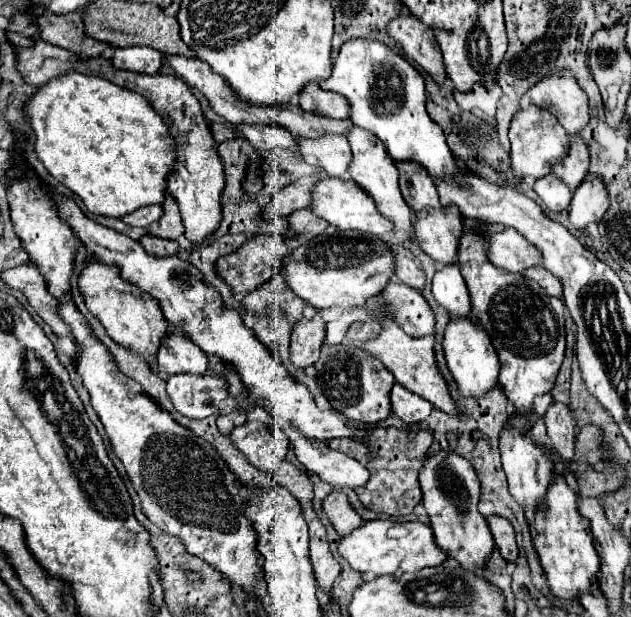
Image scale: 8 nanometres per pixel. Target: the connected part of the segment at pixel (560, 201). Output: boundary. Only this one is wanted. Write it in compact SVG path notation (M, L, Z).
M553 174L551 176L543 176L541 180L537 180L533 190L539 194L543 204L551 212L555 212L555 214L563 212L571 204L571 192L569 192L569 188L565 188L565 184L561 184L561 178L557 178Z

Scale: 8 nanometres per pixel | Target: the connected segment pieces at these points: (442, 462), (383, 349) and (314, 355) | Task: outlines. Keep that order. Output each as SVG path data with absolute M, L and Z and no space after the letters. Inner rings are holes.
M439 450L427 458L419 472L419 484L423 490L423 506L431 518L437 544L455 558L461 568L475 570L483 568L495 546L493 536L487 528L487 520L477 512L479 502L479 480L473 466L459 454Z
M381 320L383 324L383 332L379 338L369 340L369 342L361 342L361 348L371 352L373 356L377 356L385 368L395 376L395 382L405 386L407 390L423 396L425 400L429 400L435 408L447 412L447 414L457 414L461 416L461 410L457 410L455 400L449 394L447 382L441 376L439 368L437 368L437 360L435 360L435 336L423 336L423 338L413 338L409 334L405 334L393 320Z
M317 314L311 320L299 320L291 336L291 362L297 368L307 368L319 360L319 348L325 340L325 322Z

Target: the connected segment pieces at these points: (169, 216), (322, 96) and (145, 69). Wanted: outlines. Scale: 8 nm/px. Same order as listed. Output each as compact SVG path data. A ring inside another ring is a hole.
M167 196L167 200L163 202L163 210L165 210L165 214L161 216L161 220L153 222L147 232L157 238L177 240L183 234L183 222L181 222L179 208L177 208L177 202L173 200L173 196Z
M307 84L305 92L299 96L299 106L305 112L313 112L317 116L329 118L349 118L349 102L335 92L323 90L319 84Z
M129 46L115 48L111 58L113 66L119 70L131 70L141 74L157 74L161 68L161 52L149 46Z

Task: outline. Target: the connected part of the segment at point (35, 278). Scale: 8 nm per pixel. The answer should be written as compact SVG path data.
M29 262L25 266L17 266L13 270L5 270L3 280L5 280L7 288L19 290L25 294L31 308L51 326L51 330L57 336L65 336L65 338L73 340L71 328L59 316L57 298L49 296L47 288L45 288L45 278L41 276L41 272L37 272L37 266L33 262Z

